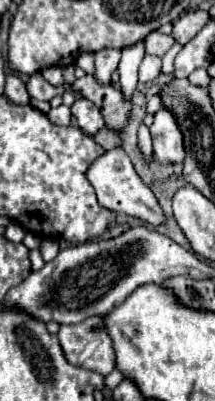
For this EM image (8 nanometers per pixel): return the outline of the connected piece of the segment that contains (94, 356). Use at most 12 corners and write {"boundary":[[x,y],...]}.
{"boundary":[[102,317],[60,325],[68,363],[108,375],[112,343]]}

